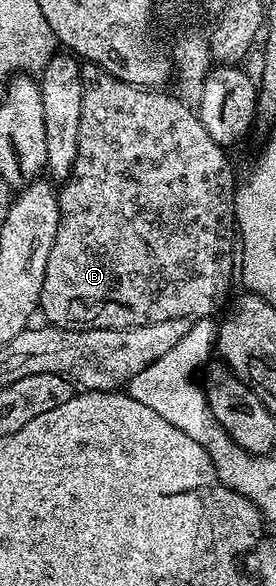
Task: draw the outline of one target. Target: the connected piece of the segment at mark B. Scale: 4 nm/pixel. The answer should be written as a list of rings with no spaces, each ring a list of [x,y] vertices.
[[[87,62],[80,65],[82,82],[82,112],[78,118],[78,148],[74,166],[67,180],[58,192],[60,221],[54,246],[50,246],[50,258],[46,262],[46,278],[42,282],[39,311],[49,325],[58,328],[130,328],[137,322],[162,324],[173,318],[192,318],[201,312],[211,313],[215,304],[224,300],[224,284],[234,280],[232,256],[234,241],[237,239],[236,190],[238,175],[228,161],[225,145],[214,142],[206,134],[199,115],[185,104],[176,94],[167,96],[167,91],[139,88],[136,84],[114,78],[105,68]]]

